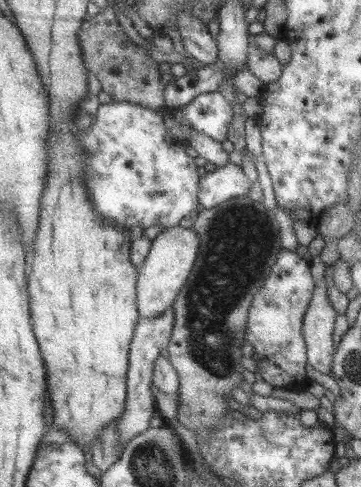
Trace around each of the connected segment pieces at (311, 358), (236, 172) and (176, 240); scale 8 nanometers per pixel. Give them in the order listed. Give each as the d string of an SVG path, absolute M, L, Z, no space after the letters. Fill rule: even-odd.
M325 275L317 285L303 318L303 335L307 344L307 362L322 374L330 374L334 349L334 321L338 313L329 299Z
M230 160L213 172L207 172L199 180L198 193L201 210L210 210L213 206L229 201L231 198L244 197L248 194L252 182L242 171L240 164Z
M180 226L164 230L152 241L136 283L136 304L141 319L162 316L171 308L196 262L199 244L193 228Z

